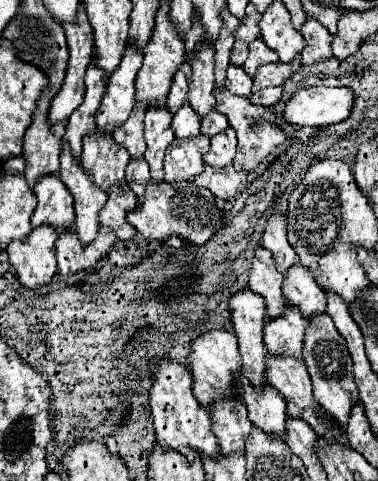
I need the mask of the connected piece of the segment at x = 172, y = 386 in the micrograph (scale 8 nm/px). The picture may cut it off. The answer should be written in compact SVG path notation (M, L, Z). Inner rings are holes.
M160 360L158 370L154 370L154 386L150 390L150 408L154 416L156 440L160 446L172 448L186 458L194 456L218 456L218 442L212 432L210 410L200 406L192 394L192 374L186 366L180 366L172 360Z

